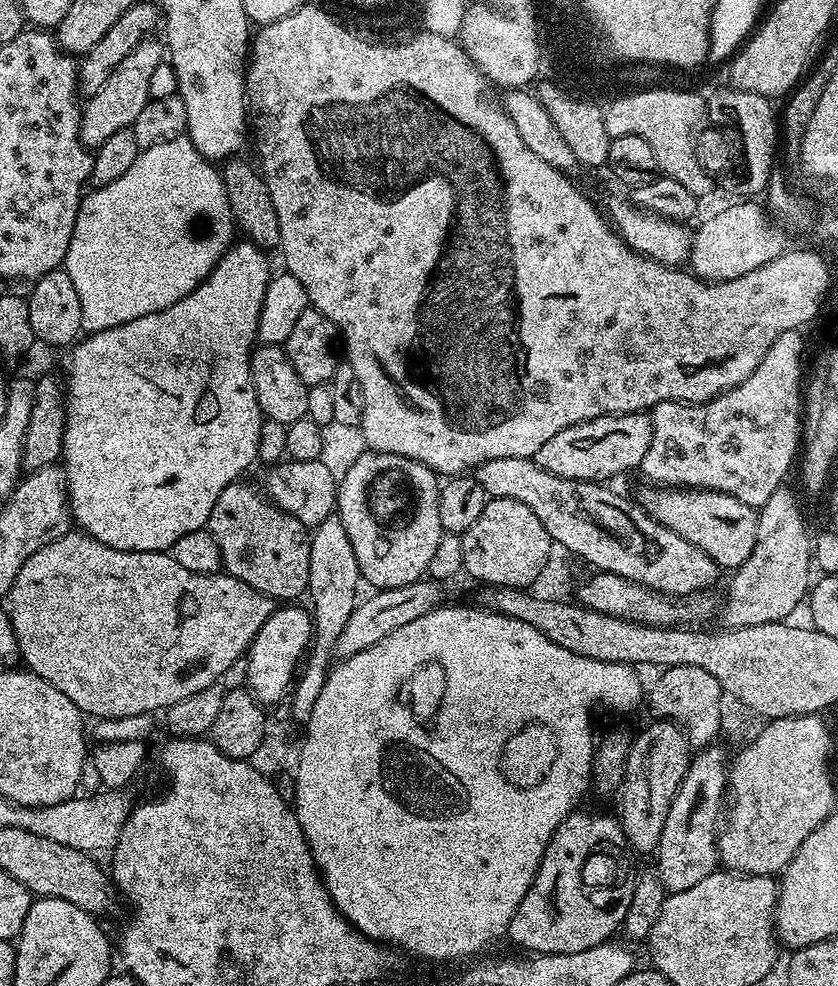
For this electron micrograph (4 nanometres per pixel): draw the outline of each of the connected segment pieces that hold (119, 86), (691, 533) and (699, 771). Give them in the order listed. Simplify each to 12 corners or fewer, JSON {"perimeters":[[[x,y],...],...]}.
{"perimeters":[[[159,39],[141,40],[87,97],[80,139],[99,146],[148,104]],[[644,486],[638,503],[724,570],[750,558],[757,509],[725,492]],[[691,757],[654,853],[665,893],[717,871],[730,764]]]}

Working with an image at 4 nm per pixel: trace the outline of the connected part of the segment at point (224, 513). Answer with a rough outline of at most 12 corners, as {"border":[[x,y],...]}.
{"border":[[244,483],[207,531],[223,571],[273,601],[308,591],[309,525]]}

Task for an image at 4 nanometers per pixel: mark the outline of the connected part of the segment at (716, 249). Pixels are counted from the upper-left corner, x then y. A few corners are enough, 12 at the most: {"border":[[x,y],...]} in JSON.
{"border":[[756,202],[695,229],[690,268],[729,280],[778,258],[784,228]]}

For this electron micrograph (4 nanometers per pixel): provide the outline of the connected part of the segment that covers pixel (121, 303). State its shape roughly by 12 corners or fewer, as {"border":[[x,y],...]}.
{"border":[[184,134],[80,201],[85,333],[186,298],[238,232]]}

